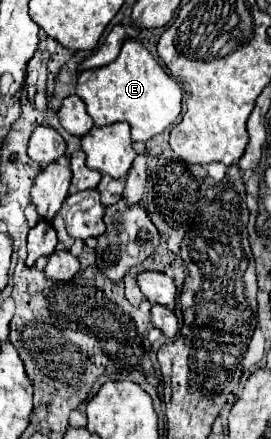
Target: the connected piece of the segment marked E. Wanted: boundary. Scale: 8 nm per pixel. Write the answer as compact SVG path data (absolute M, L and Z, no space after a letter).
M133 38L123 44L121 54L105 68L81 72L75 94L87 104L87 112L95 126L129 122L133 142L145 142L169 128L181 114L183 98L181 86L161 68L153 54Z

